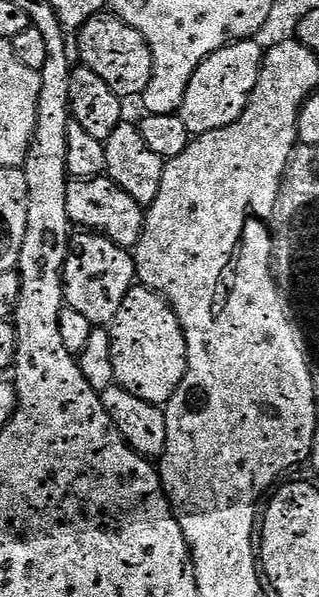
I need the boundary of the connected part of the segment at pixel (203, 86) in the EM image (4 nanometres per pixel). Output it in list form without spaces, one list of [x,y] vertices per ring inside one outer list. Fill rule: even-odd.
[[[254,38],[238,40],[216,50],[199,66],[196,74],[192,74],[192,82],[188,84],[180,109],[180,117],[191,137],[224,130],[224,126],[232,126],[232,122],[236,122],[246,113],[250,95],[262,69],[264,48],[258,42]]]

